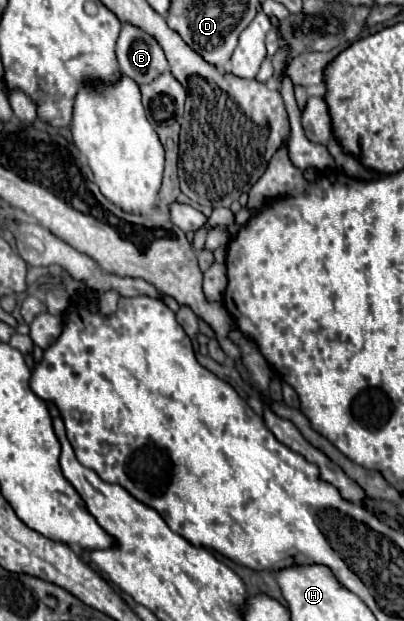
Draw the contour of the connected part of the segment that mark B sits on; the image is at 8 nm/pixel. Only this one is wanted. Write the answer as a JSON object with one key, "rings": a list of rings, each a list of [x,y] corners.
{"rings":[[[130,23],[122,25],[116,55],[122,75],[134,79],[138,85],[154,81],[168,69],[168,61],[158,41]]]}

